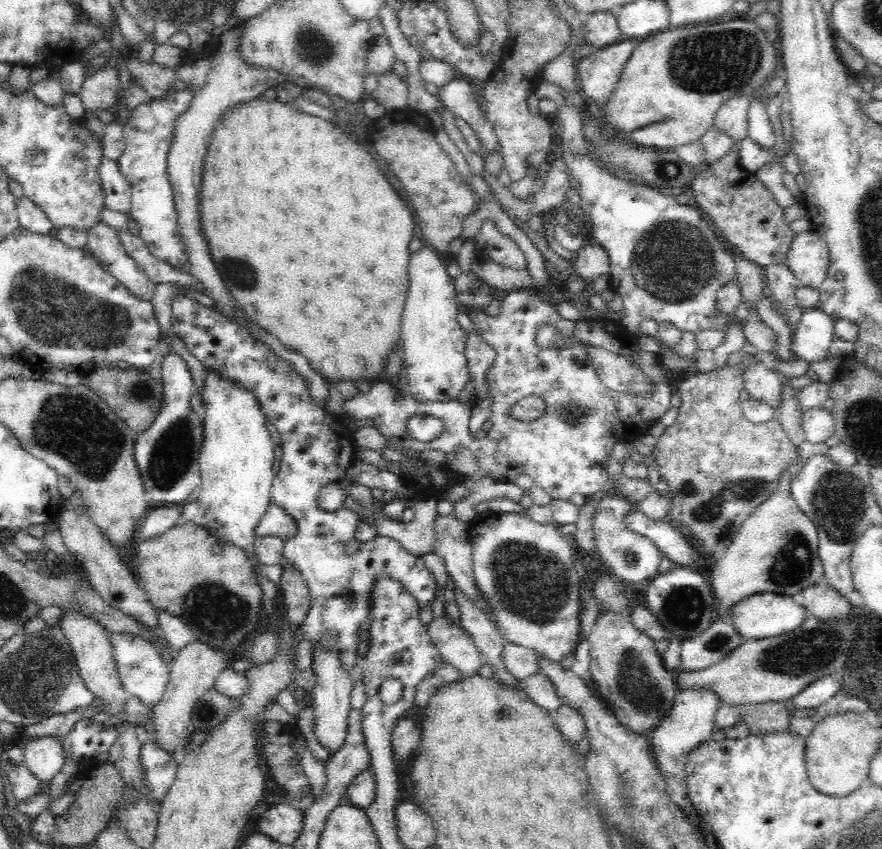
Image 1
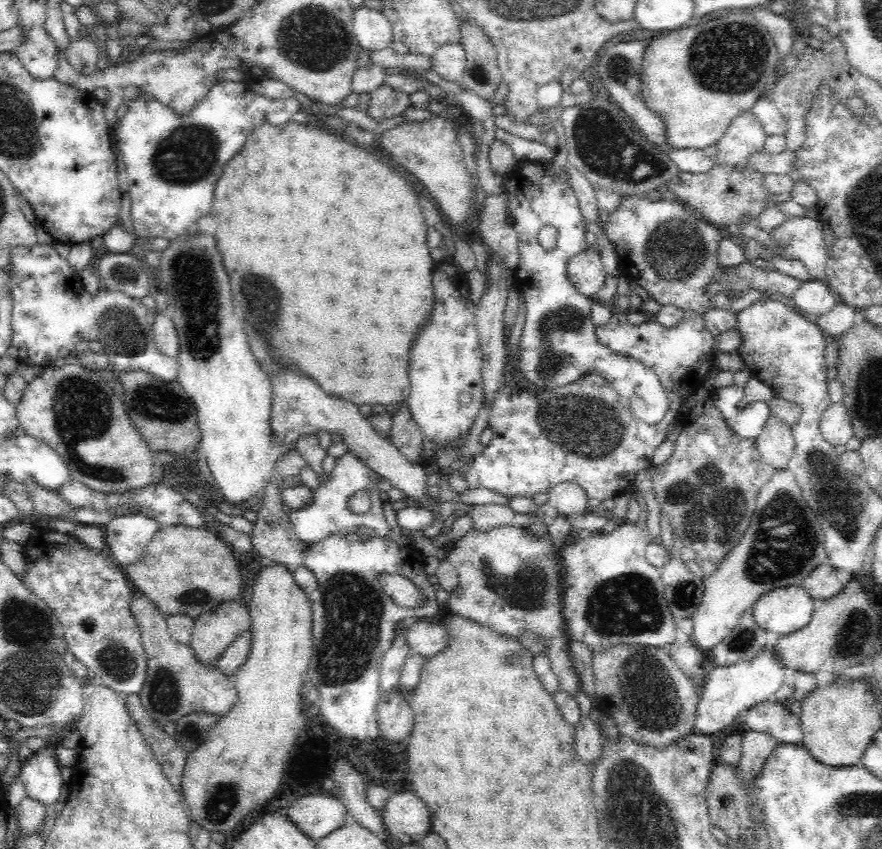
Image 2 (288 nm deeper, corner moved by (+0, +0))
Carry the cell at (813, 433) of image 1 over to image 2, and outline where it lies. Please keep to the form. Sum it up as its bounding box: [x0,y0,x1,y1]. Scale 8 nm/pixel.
[820,404,856,446]

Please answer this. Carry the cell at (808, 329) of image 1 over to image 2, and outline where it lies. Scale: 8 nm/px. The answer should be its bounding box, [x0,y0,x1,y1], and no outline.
[792,280,838,314]

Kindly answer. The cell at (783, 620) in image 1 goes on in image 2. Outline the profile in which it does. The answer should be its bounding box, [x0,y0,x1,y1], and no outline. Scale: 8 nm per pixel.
[754,586,814,638]

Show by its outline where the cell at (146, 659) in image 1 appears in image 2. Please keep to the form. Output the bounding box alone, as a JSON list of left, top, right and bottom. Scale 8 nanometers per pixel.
[20,528,148,698]

